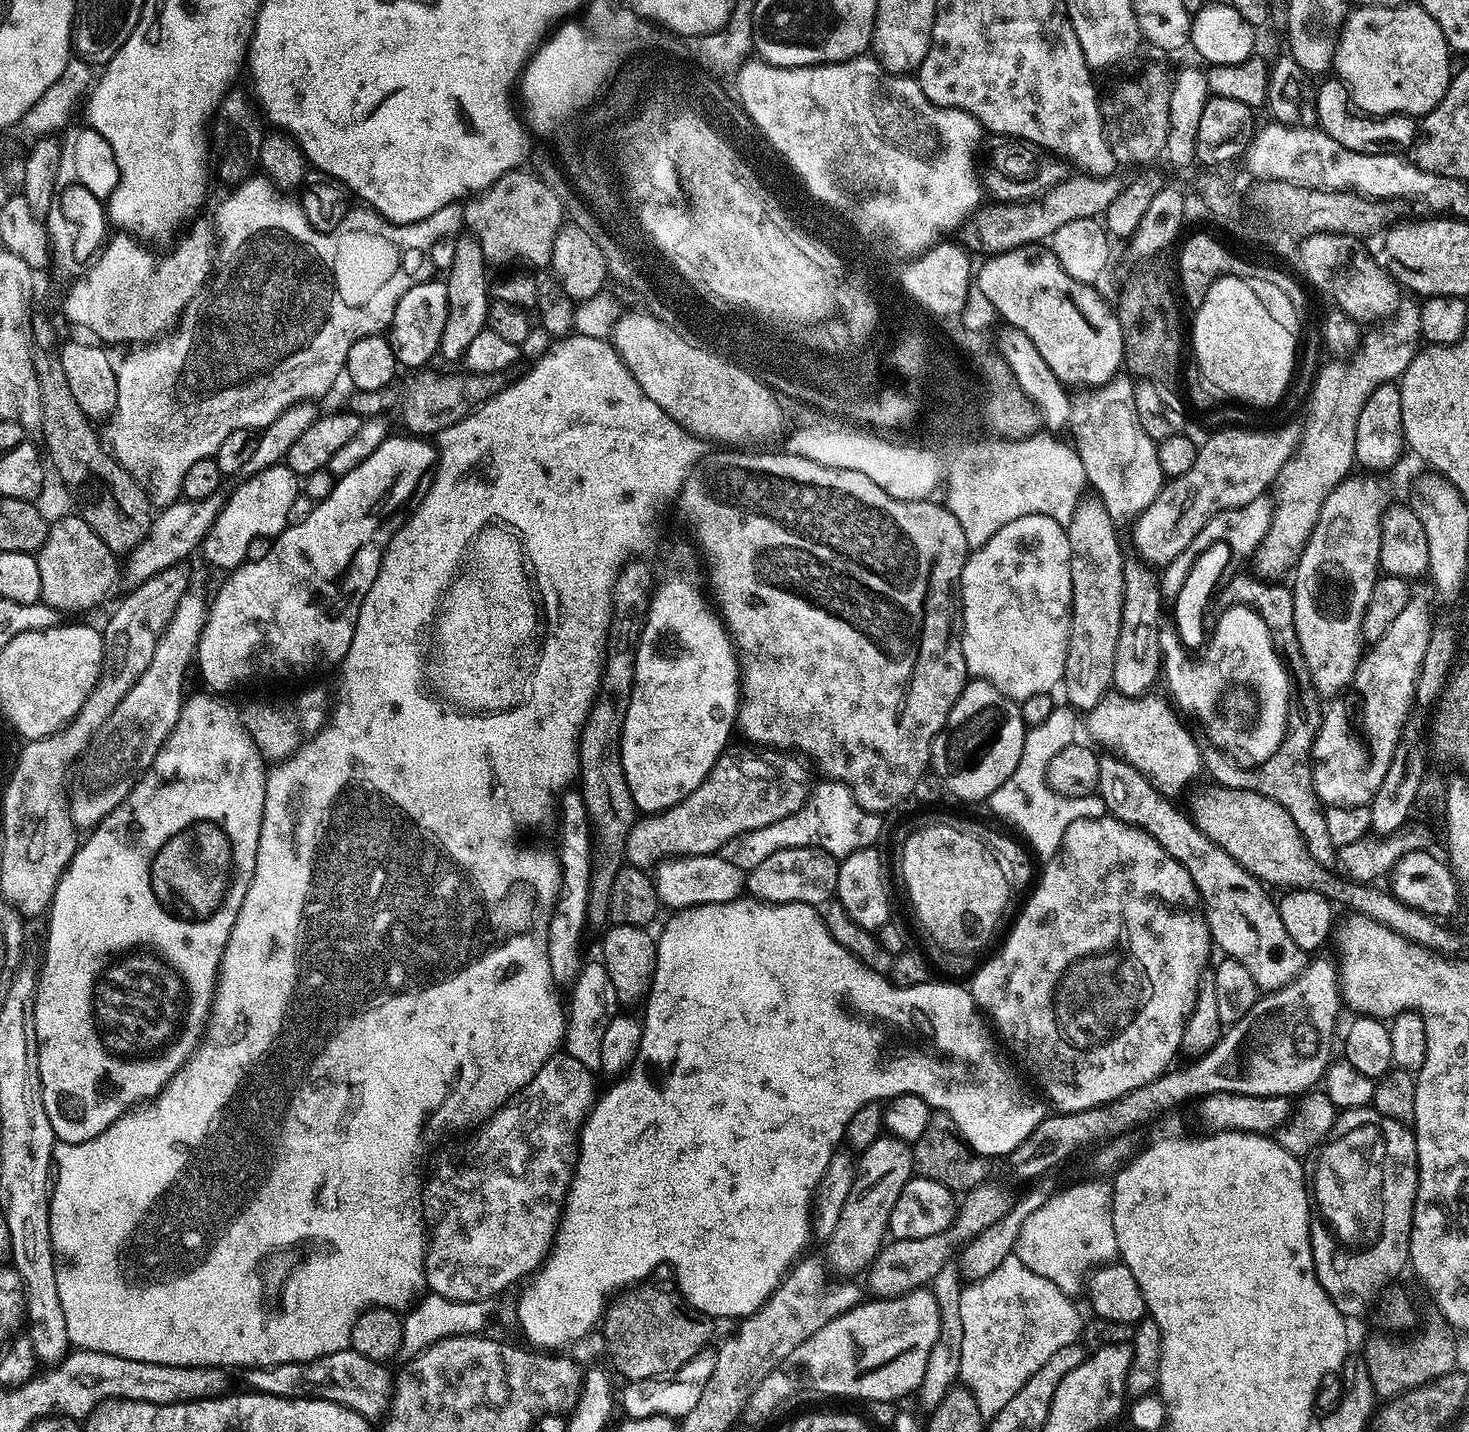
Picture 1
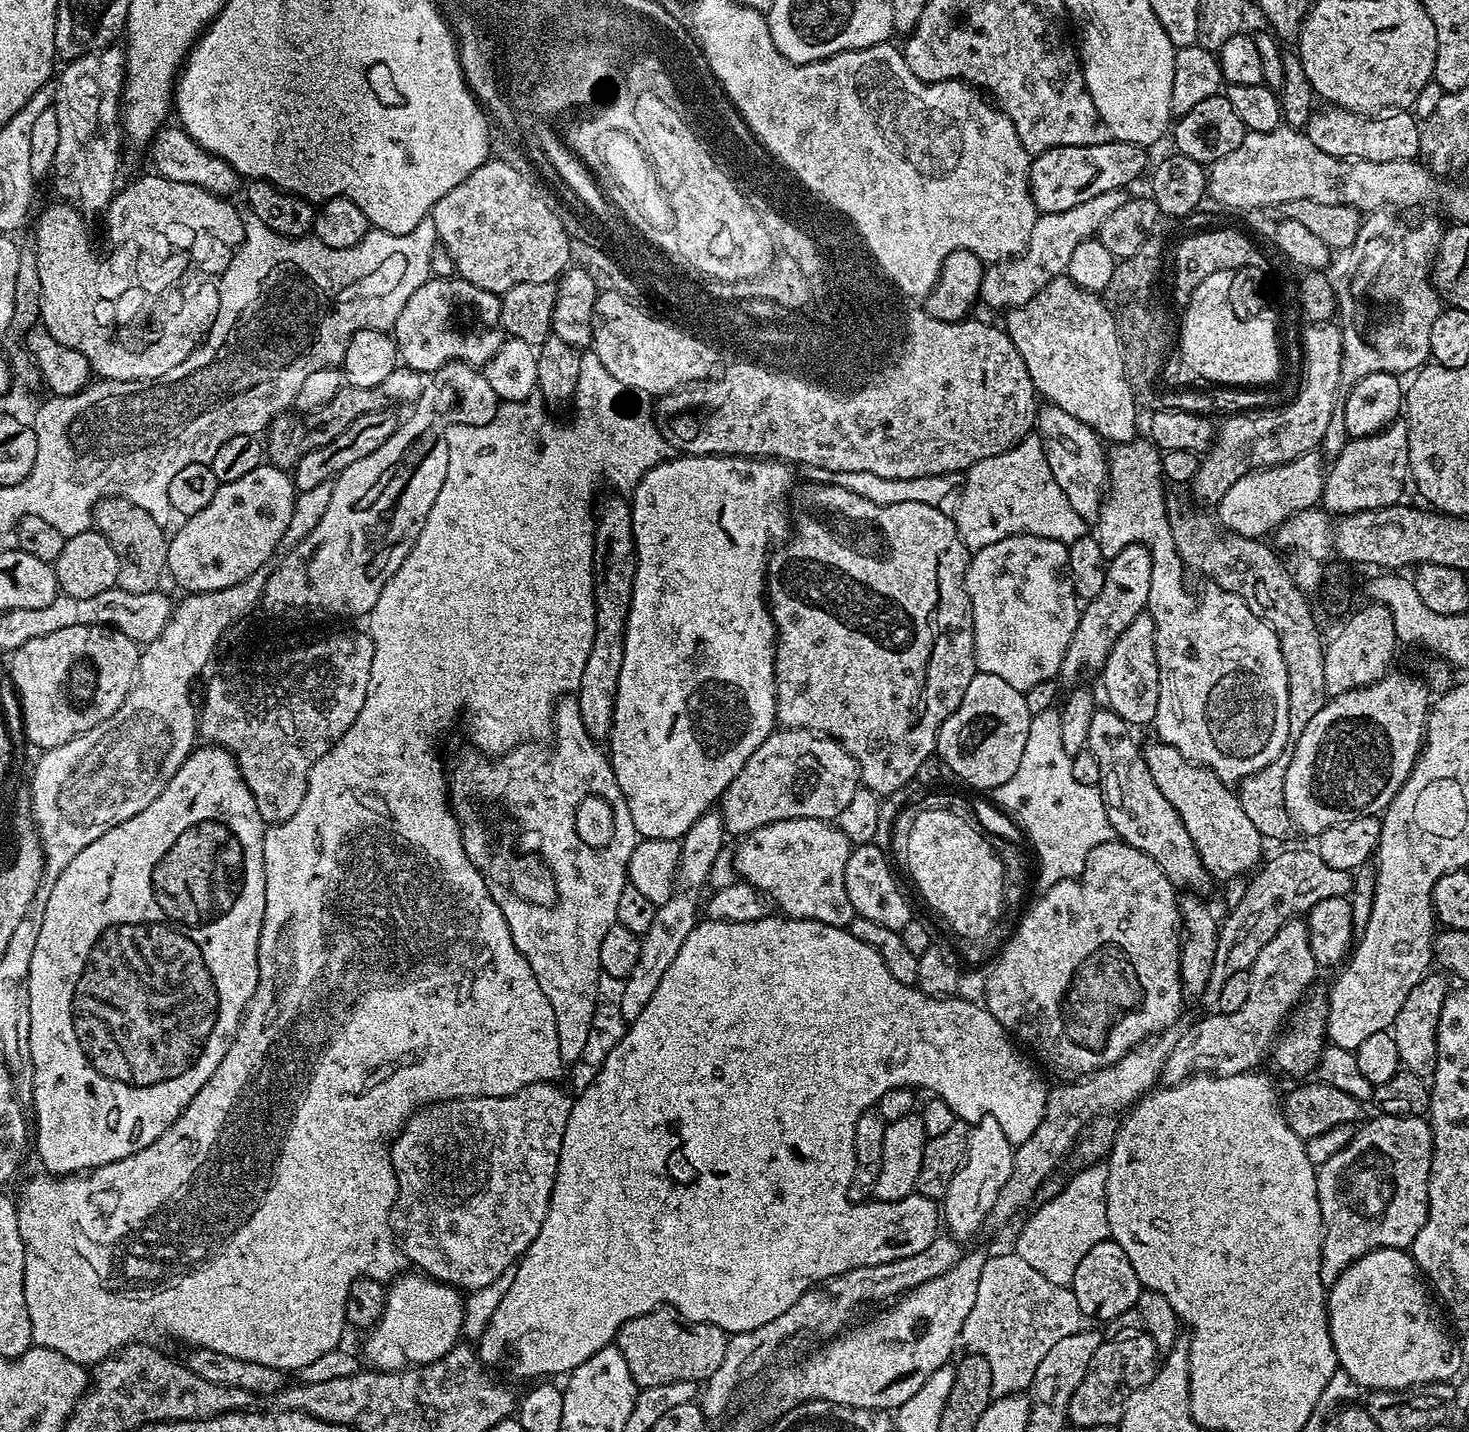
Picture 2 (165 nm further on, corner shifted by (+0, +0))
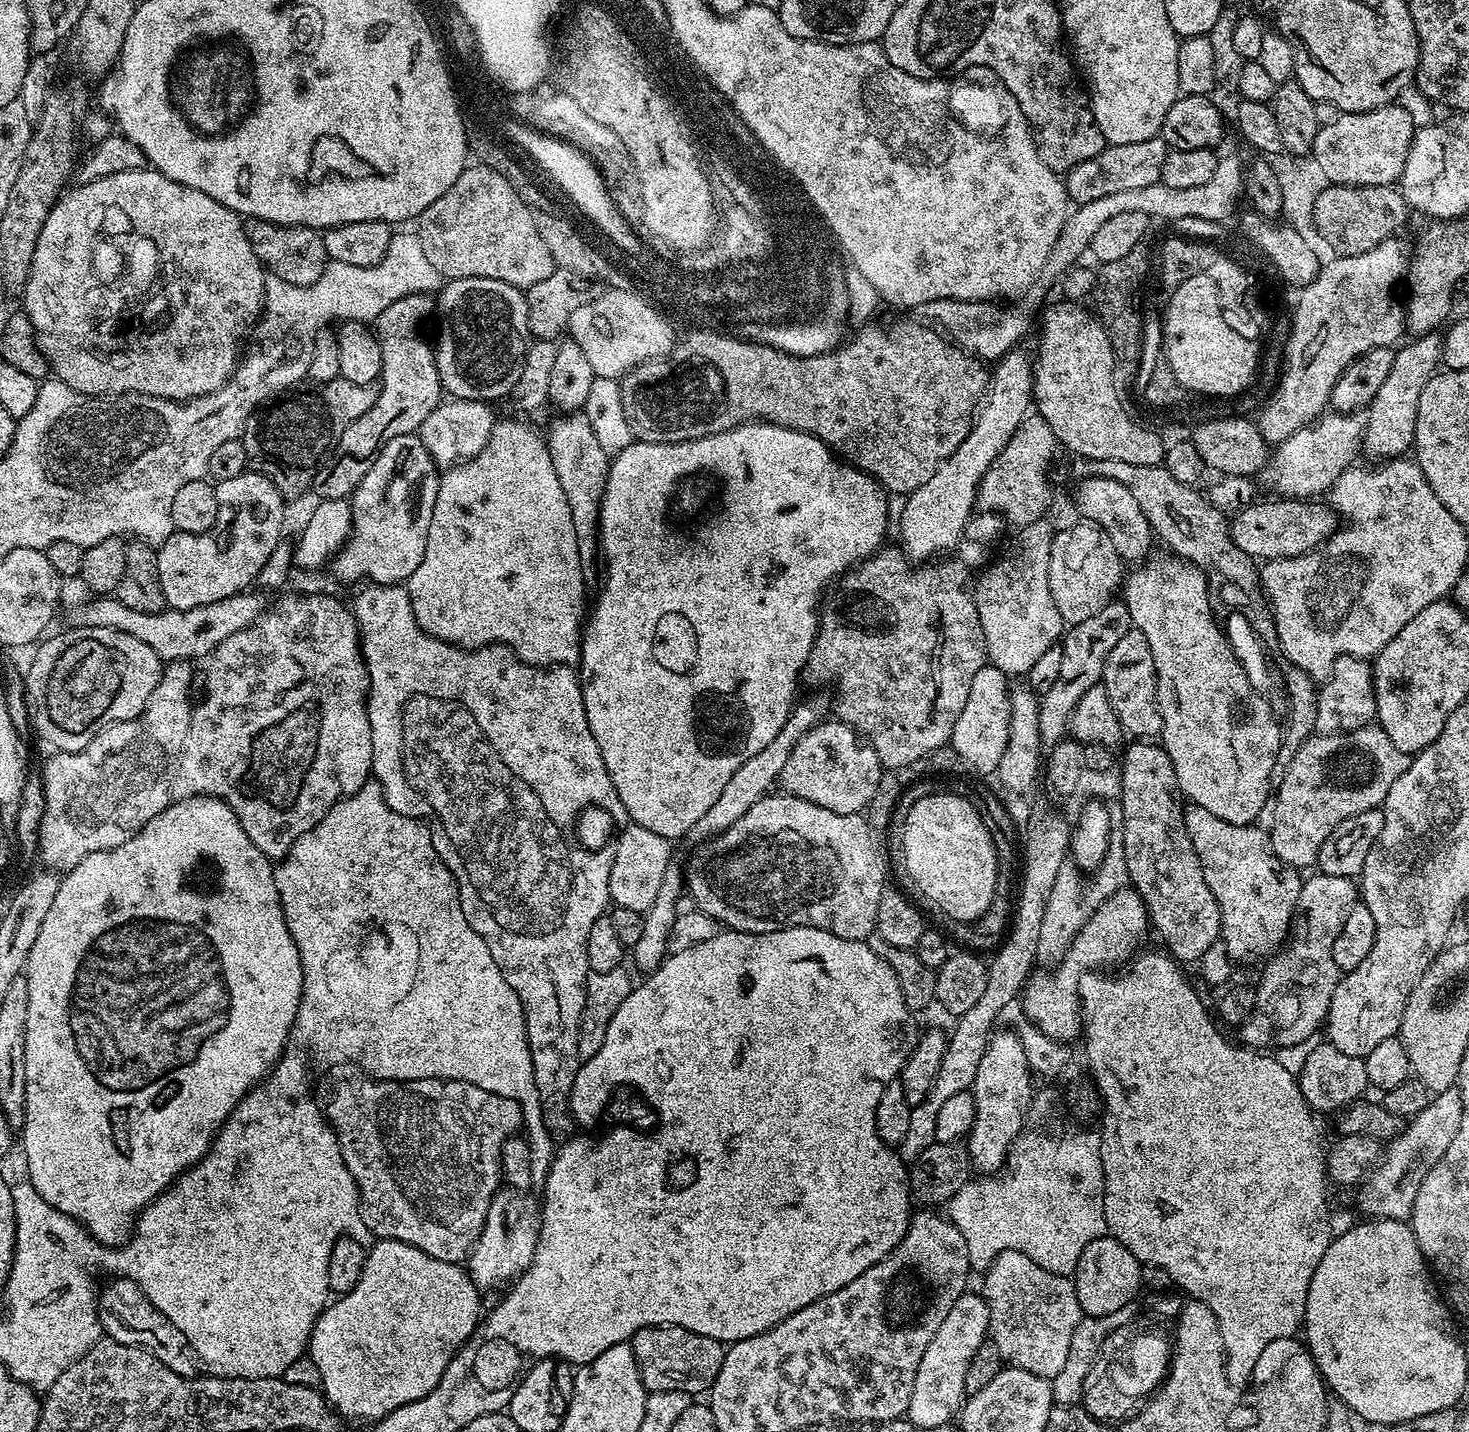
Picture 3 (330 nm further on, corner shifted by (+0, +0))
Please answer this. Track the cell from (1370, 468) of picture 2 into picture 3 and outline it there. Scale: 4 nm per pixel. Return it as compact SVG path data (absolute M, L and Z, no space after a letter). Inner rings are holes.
M1439 331L1425 332L1412 338L1405 348L1395 349L1396 357L1390 366L1386 382L1382 382L1378 394L1368 403L1364 419L1363 455L1373 456L1373 461L1394 460L1416 443L1416 423L1418 422L1418 398L1426 390L1426 382L1437 375L1442 364L1443 335Z

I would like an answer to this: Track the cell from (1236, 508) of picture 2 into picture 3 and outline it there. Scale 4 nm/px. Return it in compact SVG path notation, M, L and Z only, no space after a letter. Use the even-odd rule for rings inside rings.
M1332 410L1275 445L1262 473L1265 486L1272 491L1269 493L1297 500L1323 497L1320 495L1331 490L1337 478L1357 463L1356 455L1361 455L1364 442L1364 419L1360 414Z

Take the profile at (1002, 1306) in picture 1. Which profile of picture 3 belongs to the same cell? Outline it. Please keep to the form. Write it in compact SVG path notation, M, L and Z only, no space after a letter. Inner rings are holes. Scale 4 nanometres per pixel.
M1014 1250L998 1254L983 1276L982 1295L990 1310L988 1336L998 1346L1001 1361L1045 1378L1056 1376L1070 1354L1070 1338L1082 1315L1075 1283Z

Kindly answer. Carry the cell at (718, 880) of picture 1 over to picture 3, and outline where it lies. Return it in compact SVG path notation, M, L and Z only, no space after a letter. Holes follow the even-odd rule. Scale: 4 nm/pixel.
M629 823L617 836L620 837L614 840L614 866L610 866L611 903L618 908L645 913L650 906L654 906L658 886L662 886L662 878L673 863L673 845L666 838L654 834L654 830L646 830L634 823Z

